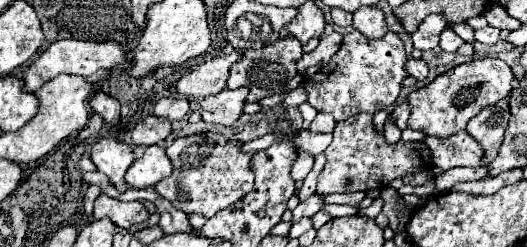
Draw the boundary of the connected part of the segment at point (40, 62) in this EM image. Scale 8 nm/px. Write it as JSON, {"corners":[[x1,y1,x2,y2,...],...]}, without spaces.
{"corners":[[65,39,65,41,55,41,47,47,47,51,43,51,43,55,27,67,23,81,25,81,25,91,39,91,39,87,43,87,49,79,55,79,61,73,69,73,69,75,83,75,89,77,93,75,97,69,111,69,115,65,121,65,127,61,127,53,123,49,121,43,117,41,81,41,81,39]]}

